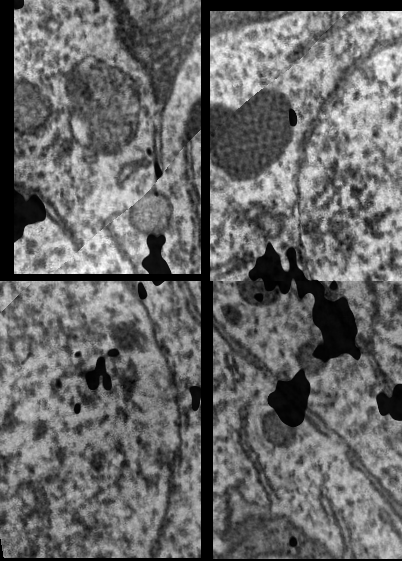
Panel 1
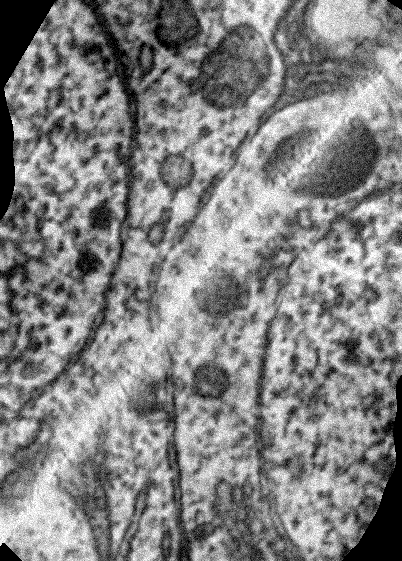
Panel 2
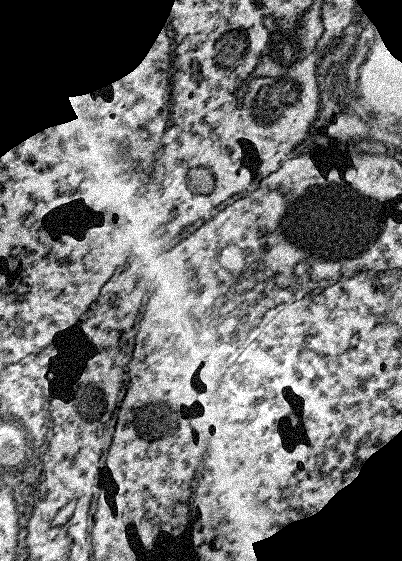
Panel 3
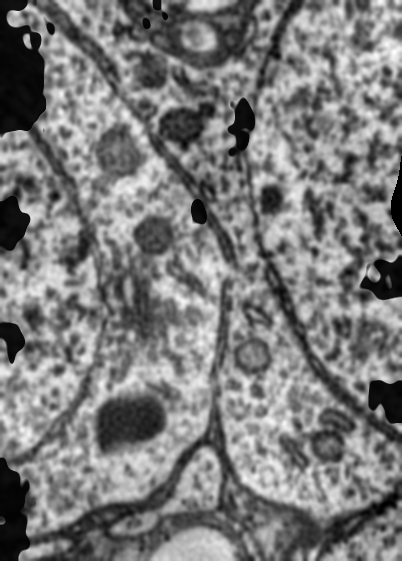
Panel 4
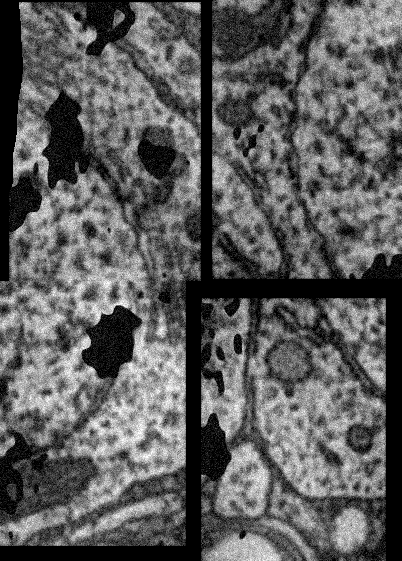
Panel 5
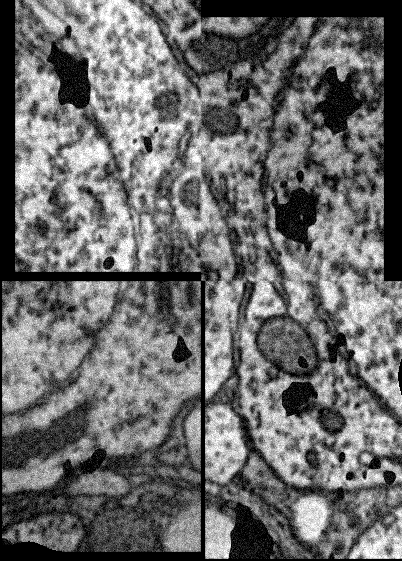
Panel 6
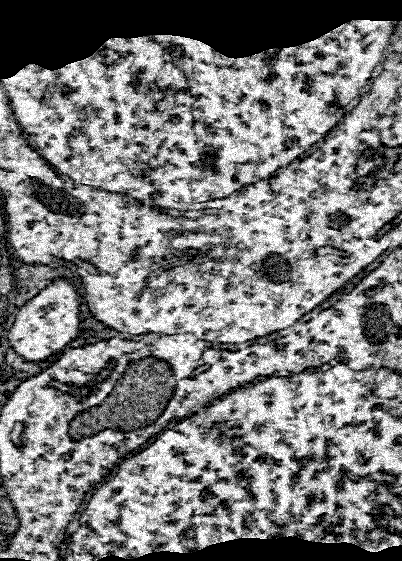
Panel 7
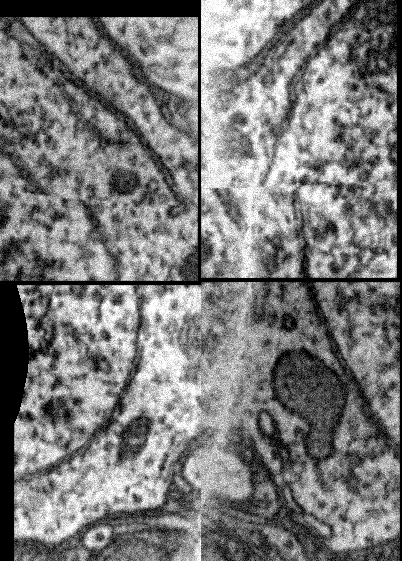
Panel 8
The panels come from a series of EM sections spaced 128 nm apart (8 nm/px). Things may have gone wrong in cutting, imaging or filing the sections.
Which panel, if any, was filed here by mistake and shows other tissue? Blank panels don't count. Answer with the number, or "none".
none

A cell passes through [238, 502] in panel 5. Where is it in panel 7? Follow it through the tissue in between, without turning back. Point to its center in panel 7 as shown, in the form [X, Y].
[43, 327]

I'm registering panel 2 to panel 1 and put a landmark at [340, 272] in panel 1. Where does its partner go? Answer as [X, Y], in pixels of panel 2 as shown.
[302, 322]

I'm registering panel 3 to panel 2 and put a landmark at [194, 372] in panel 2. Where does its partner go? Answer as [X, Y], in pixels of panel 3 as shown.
[147, 402]

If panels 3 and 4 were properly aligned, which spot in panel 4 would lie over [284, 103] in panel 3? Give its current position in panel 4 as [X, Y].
[254, 465]

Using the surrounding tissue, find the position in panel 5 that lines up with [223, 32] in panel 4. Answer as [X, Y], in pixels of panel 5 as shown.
[261, 19]

